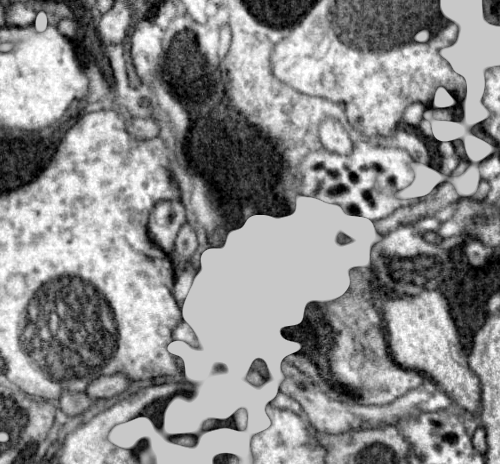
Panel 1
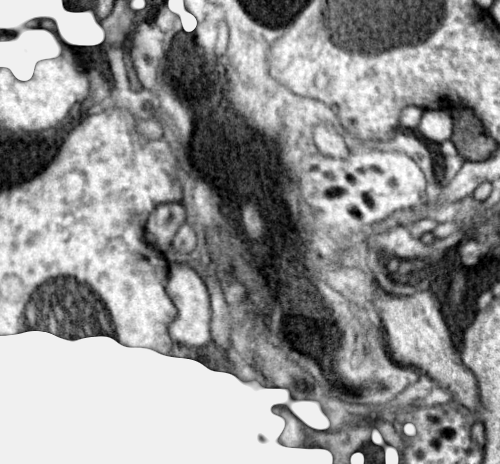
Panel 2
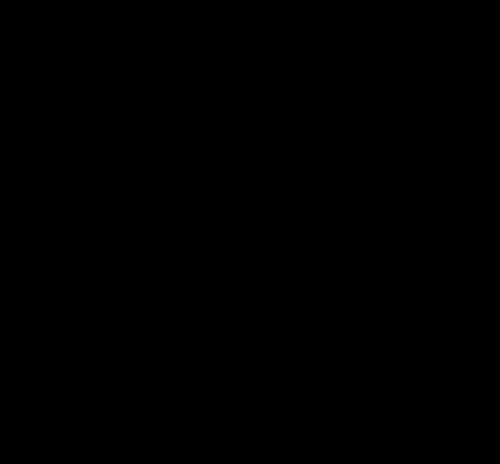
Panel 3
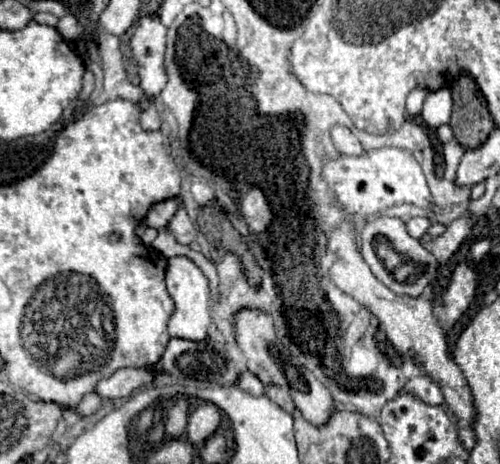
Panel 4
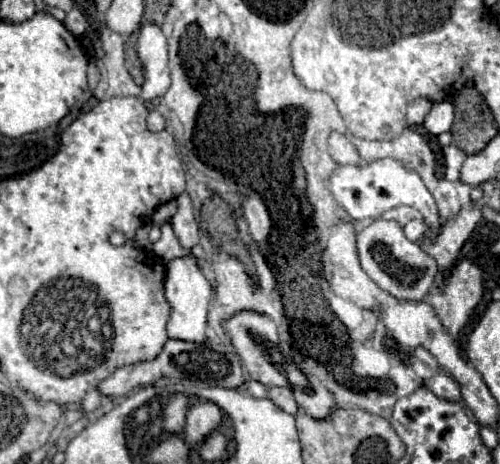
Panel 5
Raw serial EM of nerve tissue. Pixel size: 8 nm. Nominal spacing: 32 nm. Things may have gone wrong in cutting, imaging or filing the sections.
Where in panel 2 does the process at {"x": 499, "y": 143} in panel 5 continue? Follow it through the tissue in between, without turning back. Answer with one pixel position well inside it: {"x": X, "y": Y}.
{"x": 473, "y": 174}

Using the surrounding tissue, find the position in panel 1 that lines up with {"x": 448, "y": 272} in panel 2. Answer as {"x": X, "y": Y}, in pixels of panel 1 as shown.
{"x": 456, "y": 272}

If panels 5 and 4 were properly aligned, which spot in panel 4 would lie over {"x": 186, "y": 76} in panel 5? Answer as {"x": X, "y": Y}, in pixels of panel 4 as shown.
{"x": 186, "y": 70}

